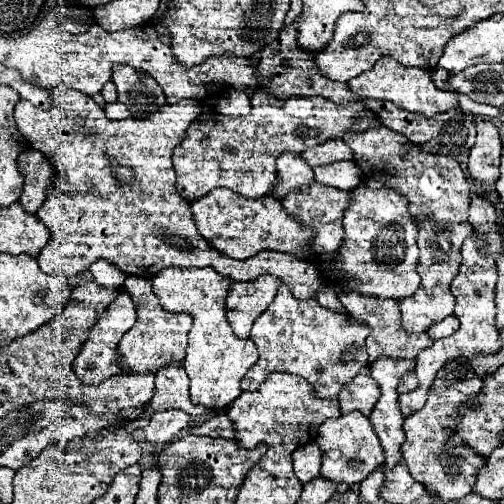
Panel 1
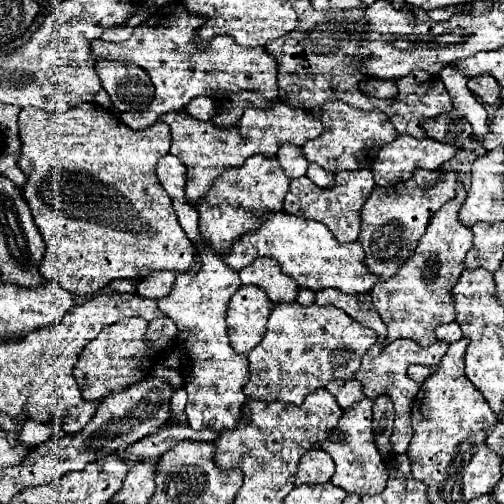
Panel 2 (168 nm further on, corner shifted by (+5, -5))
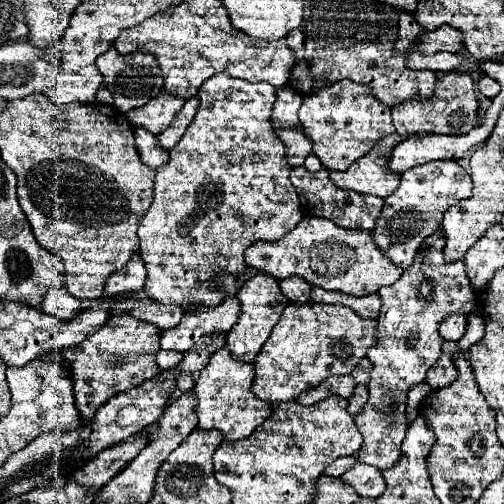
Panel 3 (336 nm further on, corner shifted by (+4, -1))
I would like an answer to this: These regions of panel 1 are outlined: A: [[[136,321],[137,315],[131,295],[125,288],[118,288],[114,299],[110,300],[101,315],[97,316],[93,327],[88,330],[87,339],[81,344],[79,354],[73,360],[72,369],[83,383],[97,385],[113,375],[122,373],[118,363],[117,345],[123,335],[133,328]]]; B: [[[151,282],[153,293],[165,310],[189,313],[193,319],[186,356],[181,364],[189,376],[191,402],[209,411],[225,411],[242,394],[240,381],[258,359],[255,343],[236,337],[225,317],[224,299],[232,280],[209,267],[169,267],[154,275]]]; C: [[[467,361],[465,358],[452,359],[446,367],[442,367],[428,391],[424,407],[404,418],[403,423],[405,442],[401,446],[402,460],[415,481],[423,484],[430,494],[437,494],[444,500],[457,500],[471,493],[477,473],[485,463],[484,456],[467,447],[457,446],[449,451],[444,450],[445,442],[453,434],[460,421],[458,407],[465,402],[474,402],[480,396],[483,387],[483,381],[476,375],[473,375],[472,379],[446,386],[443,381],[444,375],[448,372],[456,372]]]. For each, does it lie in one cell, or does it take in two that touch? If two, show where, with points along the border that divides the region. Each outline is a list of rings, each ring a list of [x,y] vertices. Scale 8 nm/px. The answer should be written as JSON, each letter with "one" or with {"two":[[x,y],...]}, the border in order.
{"A":"one","B":"one","C":"one"}

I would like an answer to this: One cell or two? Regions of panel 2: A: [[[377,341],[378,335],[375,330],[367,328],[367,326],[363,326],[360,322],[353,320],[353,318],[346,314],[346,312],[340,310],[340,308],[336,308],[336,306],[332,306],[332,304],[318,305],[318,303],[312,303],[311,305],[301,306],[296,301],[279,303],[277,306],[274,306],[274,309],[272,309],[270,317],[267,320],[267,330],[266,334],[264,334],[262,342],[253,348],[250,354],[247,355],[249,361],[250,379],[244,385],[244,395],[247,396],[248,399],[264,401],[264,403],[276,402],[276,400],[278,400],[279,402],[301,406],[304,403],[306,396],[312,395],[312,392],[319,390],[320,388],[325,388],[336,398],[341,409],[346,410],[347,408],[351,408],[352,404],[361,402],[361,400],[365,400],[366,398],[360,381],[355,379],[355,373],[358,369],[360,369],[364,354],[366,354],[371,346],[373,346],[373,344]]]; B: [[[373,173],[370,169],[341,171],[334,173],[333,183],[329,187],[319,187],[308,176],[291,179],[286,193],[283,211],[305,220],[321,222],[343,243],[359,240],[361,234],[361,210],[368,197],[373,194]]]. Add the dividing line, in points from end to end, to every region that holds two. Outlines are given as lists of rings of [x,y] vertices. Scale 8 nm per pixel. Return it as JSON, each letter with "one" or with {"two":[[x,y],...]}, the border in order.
{"A":{"two":[[354,379],[332,379],[325,387]]},"B":"one"}

